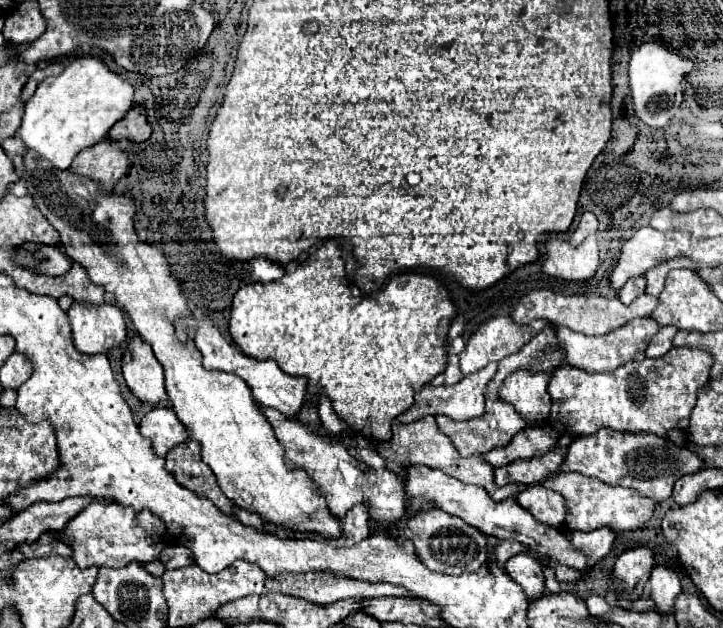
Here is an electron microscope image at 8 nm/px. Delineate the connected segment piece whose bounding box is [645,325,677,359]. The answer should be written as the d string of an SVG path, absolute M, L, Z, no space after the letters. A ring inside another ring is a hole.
M669 325L669 327L661 327L659 333L657 333L657 335L651 339L651 343L647 345L647 349L645 349L645 357L649 357L649 359L663 357L663 355L671 349L671 339L673 339L675 333L677 333L677 329L675 329L673 325Z

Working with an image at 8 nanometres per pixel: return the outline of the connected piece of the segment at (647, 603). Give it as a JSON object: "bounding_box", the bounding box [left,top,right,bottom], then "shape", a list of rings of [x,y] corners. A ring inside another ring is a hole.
{"bounding_box":[617,597,653,611],"shape":[[[617,597],[617,605],[623,609],[629,609],[629,611],[647,611],[649,607],[653,607],[653,601],[643,599],[643,597],[637,601],[621,601],[621,597]]]}

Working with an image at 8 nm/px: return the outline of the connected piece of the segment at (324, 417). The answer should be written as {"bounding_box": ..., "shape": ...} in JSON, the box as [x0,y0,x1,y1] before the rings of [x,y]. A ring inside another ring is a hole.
{"bounding_box":[319,397,345,435],"shape":[[[321,397],[319,399],[319,419],[325,427],[325,431],[329,431],[331,435],[339,435],[341,431],[345,431],[345,423],[339,421],[339,417],[333,413],[333,407],[331,407],[331,401],[327,397]]]}

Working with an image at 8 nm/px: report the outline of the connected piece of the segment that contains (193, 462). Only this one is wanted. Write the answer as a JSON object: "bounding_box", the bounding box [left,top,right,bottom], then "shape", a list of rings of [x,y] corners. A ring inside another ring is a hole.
{"bounding_box":[165,441,233,517],"shape":[[[183,441],[175,445],[165,457],[165,469],[173,473],[175,481],[193,491],[199,497],[209,497],[221,513],[233,517],[233,503],[217,489],[217,479],[213,471],[201,461],[201,447],[195,441]]]}

